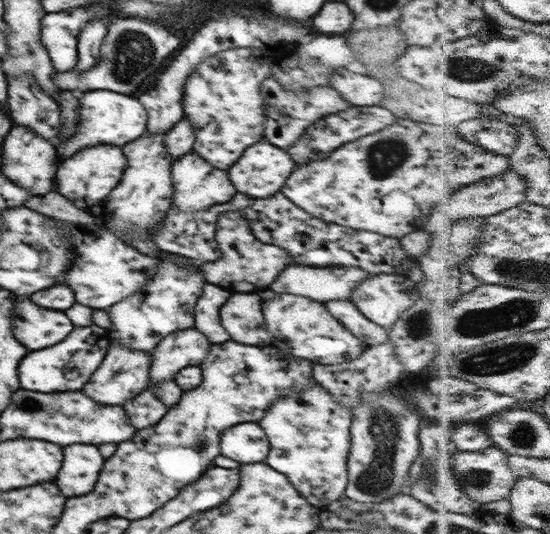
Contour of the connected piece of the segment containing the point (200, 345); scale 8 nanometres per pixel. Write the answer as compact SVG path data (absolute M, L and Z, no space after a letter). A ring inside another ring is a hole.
M178 330L172 336L166 336L152 352L150 364L150 386L162 380L172 380L182 368L198 366L210 350L210 341L204 338L202 332Z

